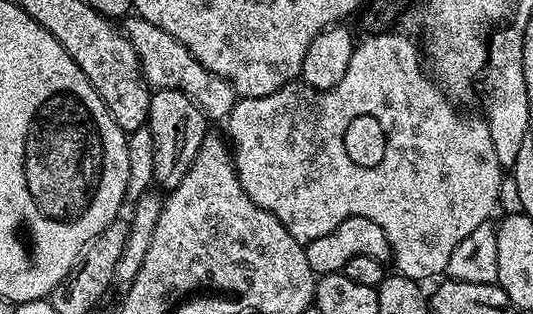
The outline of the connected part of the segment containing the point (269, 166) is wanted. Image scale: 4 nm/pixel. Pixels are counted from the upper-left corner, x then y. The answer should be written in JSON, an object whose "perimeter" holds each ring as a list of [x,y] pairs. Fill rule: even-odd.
{"perimeter":[[[377,31],[372,35],[373,37],[369,37],[366,41],[358,40],[356,42],[353,54],[351,55],[351,63],[347,63],[347,72],[343,75],[343,79],[339,79],[339,83],[335,83],[335,87],[331,87],[330,89],[322,89],[318,91],[315,87],[311,87],[310,85],[305,84],[304,81],[298,79],[296,81],[288,81],[286,85],[283,87],[279,87],[279,91],[271,91],[271,95],[259,95],[258,97],[242,97],[238,99],[235,103],[235,107],[232,111],[229,112],[229,116],[227,118],[227,126],[229,125],[229,133],[227,132],[228,140],[231,142],[231,148],[233,150],[233,162],[235,163],[235,167],[237,168],[237,174],[239,175],[239,183],[243,187],[243,191],[247,191],[247,195],[255,202],[259,207],[263,207],[264,209],[269,209],[275,215],[275,219],[279,219],[279,223],[283,223],[283,227],[287,227],[287,231],[291,231],[291,235],[295,235],[295,239],[302,243],[308,243],[310,241],[314,241],[315,239],[319,239],[319,235],[327,235],[327,231],[335,231],[335,227],[339,227],[339,223],[343,223],[343,219],[351,219],[352,217],[358,217],[359,219],[372,219],[373,222],[376,223],[378,227],[383,227],[383,235],[387,235],[387,243],[391,243],[391,251],[393,252],[393,256],[391,258],[391,265],[394,265],[396,272],[400,274],[402,277],[409,277],[411,280],[418,283],[425,283],[425,280],[428,277],[437,277],[440,278],[442,274],[446,272],[448,267],[448,261],[451,259],[452,252],[455,251],[455,247],[457,247],[461,240],[465,239],[467,235],[470,235],[471,231],[475,231],[480,224],[488,222],[490,218],[493,216],[492,213],[498,212],[498,199],[499,199],[499,189],[501,178],[503,176],[503,166],[499,163],[499,158],[495,155],[495,146],[491,143],[491,131],[489,130],[489,122],[482,119],[480,116],[477,117],[464,117],[463,114],[460,113],[459,110],[456,109],[455,106],[452,105],[454,102],[450,100],[447,96],[444,89],[441,88],[440,85],[437,84],[436,80],[427,72],[426,66],[423,64],[422,54],[419,52],[418,46],[417,49],[412,45],[411,42],[408,41],[407,38],[404,37],[401,33],[393,33],[394,31]],[[357,89],[361,89],[363,93],[375,93],[375,97],[385,97],[387,99],[387,105],[389,107],[395,107],[395,111],[411,111],[411,115],[405,115],[405,119],[409,121],[409,157],[407,157],[407,163],[405,165],[397,165],[399,161],[395,161],[395,159],[387,159],[387,163],[383,163],[377,171],[375,169],[357,169],[355,165],[351,165],[349,161],[347,161],[347,157],[345,157],[345,153],[341,151],[341,145],[337,147],[339,149],[339,155],[341,155],[341,161],[345,161],[345,165],[339,165],[339,167],[329,167],[329,151],[327,151],[327,147],[325,147],[325,143],[323,143],[323,127],[329,123],[329,107],[333,107],[333,105],[357,105],[353,99],[357,99],[357,97],[349,97],[349,95],[343,95],[343,93],[357,93]]]}

